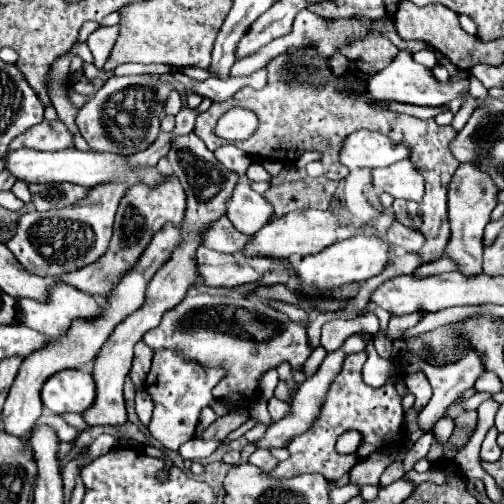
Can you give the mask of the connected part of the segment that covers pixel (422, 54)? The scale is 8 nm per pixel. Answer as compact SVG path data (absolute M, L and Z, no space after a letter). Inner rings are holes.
M428 49L420 50L418 53L414 53L412 57L414 57L414 61L422 63L422 65L424 65L424 67L428 67L428 69L432 69L432 67L434 67L434 63L438 63L435 54Z

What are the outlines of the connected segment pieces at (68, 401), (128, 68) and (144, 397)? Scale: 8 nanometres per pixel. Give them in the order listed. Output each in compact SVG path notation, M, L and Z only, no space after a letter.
M64 369L62 373L48 377L48 381L42 385L40 397L44 407L56 415L66 411L82 413L94 401L94 379L90 373Z
M120 65L112 75L132 75L132 73L168 73L168 65Z
M144 389L136 391L136 413L144 425L150 423L152 419L152 399Z

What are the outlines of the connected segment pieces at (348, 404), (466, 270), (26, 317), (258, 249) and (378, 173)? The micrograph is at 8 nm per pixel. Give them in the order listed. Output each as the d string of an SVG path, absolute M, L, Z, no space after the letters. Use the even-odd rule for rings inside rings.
M352 353L344 359L340 375L334 379L332 391L326 397L322 417L316 419L316 423L300 437L294 437L288 443L288 453L290 457L286 461L280 461L268 475L276 479L288 479L288 477L298 477L304 473L320 473L328 483L338 481L340 477L348 475L350 469L366 459L368 455L384 449L386 445L398 445L402 439L402 423L404 423L404 409L402 409L402 399L394 389L394 383L388 381L382 387L370 387L362 381L362 365L366 361L366 353ZM356 429L362 433L362 445L356 453L352 455L338 455L334 449L336 439L348 431Z
M460 165L448 187L448 219L450 219L450 243L448 257L460 265L460 273L478 275L482 273L482 233L490 219L492 209L496 207L496 185L492 179L476 171L474 165Z
M56 281L52 285L48 301L32 301L32 299L16 299L16 301L20 305L18 323L22 323L38 333L44 333L46 337L62 335L64 329L68 329L68 325L78 317L94 317L96 313L100 313L100 307L92 295L88 295L72 285L64 285L64 281Z
M292 211L284 217L272 217L264 229L254 233L248 239L248 245L240 253L232 253L236 261L254 261L254 259L288 259L292 255L306 257L318 253L336 241L338 219L328 211Z
M408 159L388 165L384 169L372 169L372 185L380 191L390 193L392 197L402 197L420 203L424 197L424 179L412 167Z

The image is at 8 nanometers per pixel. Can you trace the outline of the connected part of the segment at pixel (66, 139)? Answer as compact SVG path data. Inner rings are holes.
M44 119L40 125L34 125L32 129L16 137L10 145L12 151L22 147L36 149L36 151L60 151L60 149L74 147L74 135L60 119L54 121Z

